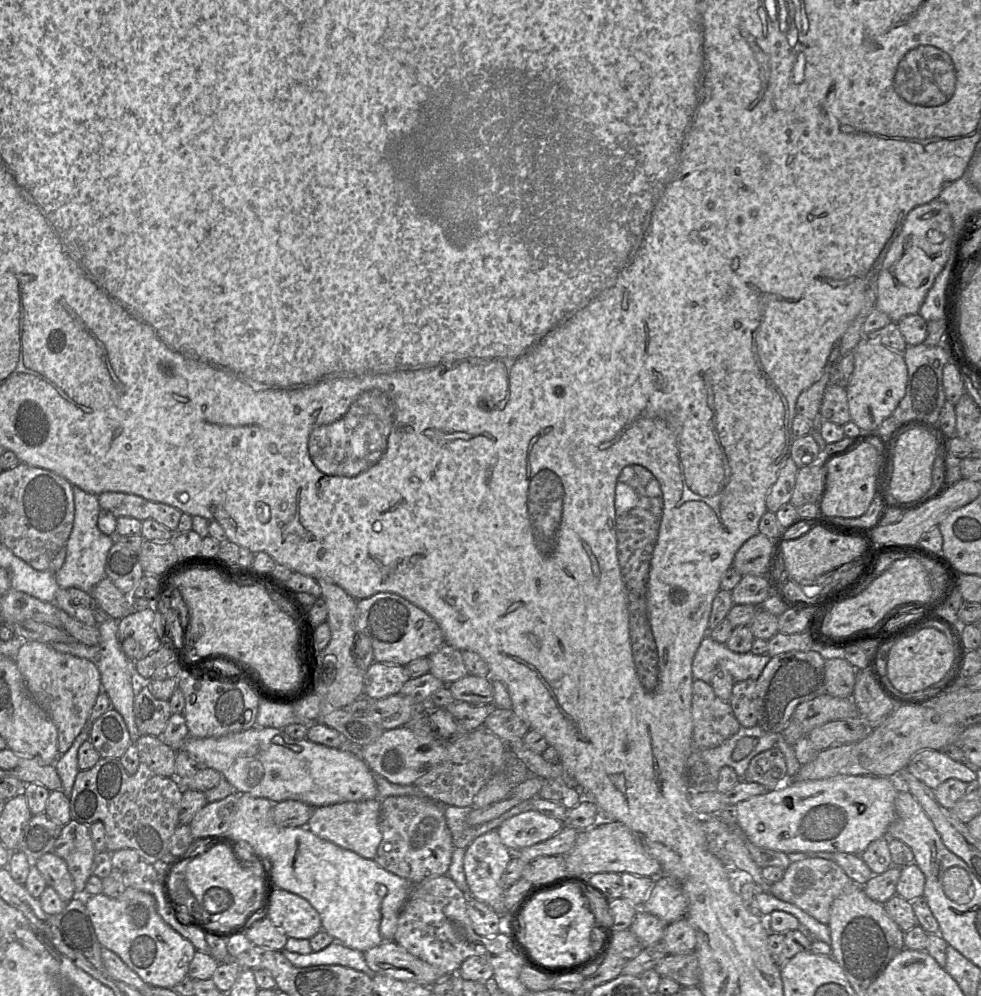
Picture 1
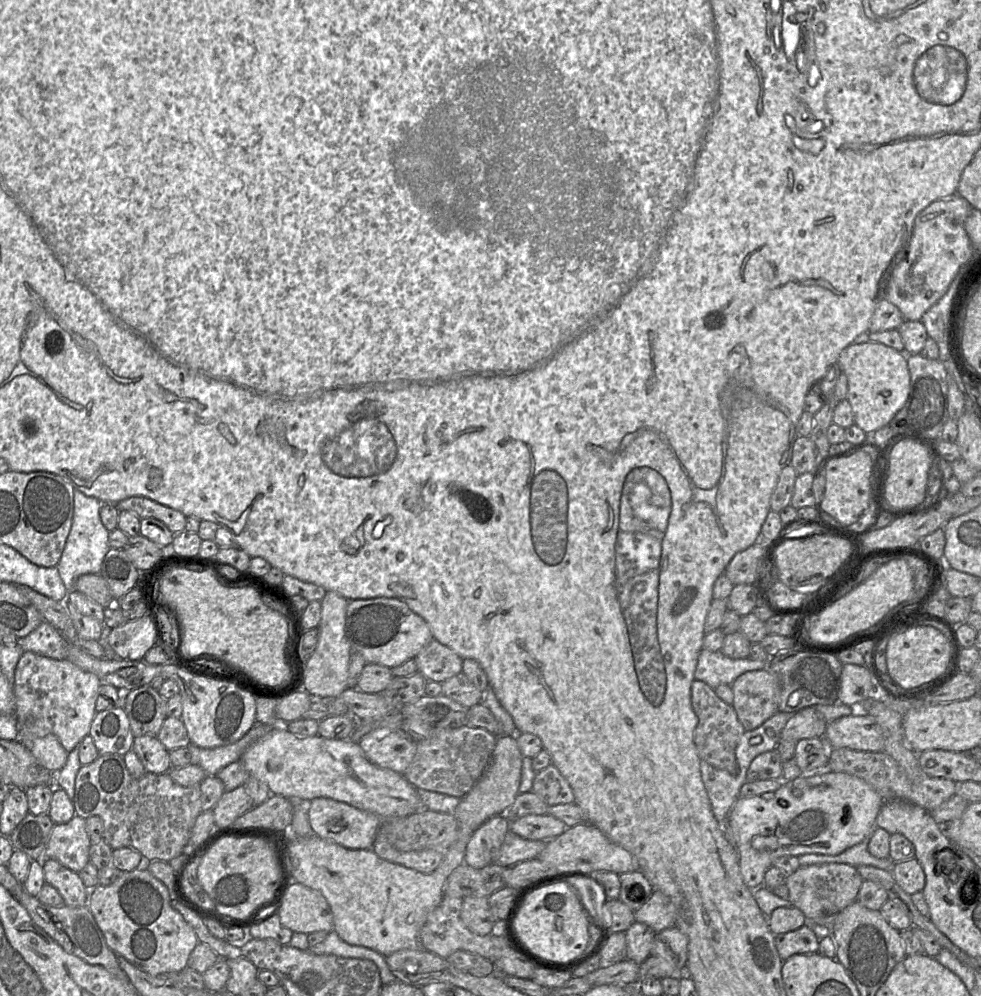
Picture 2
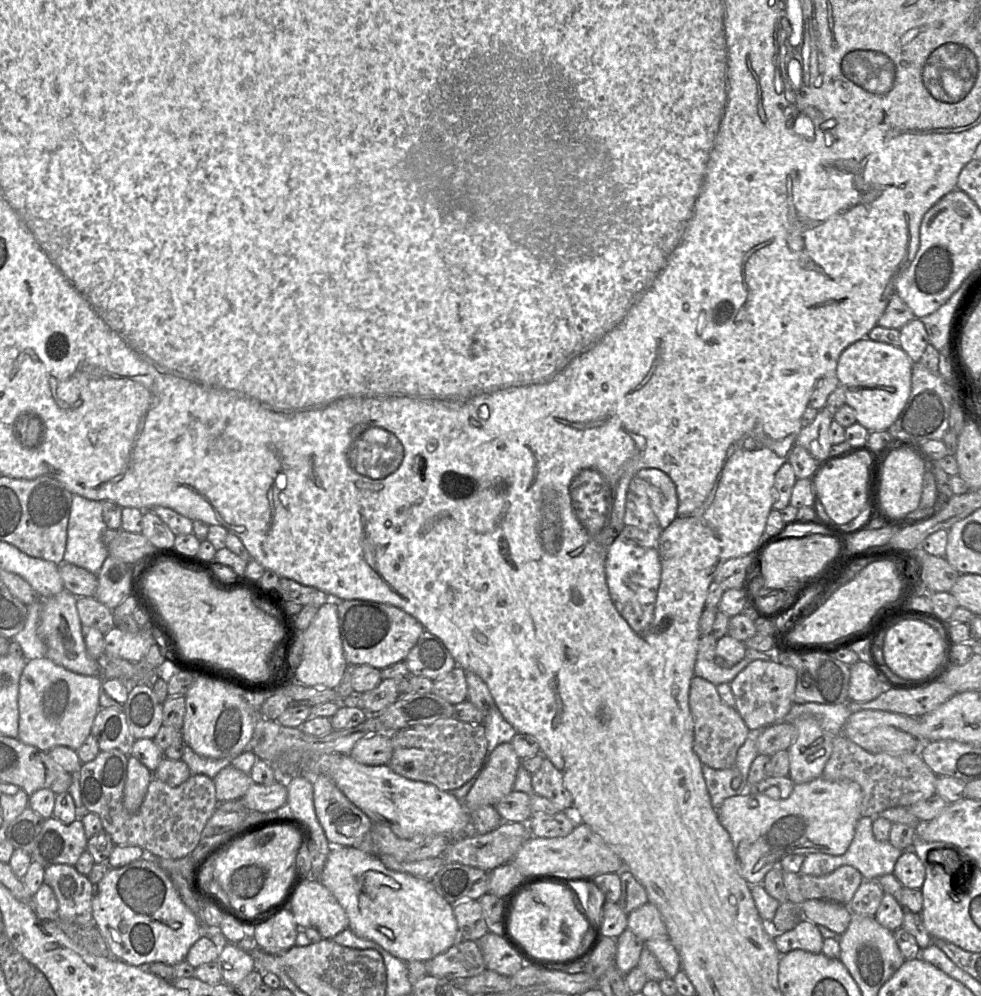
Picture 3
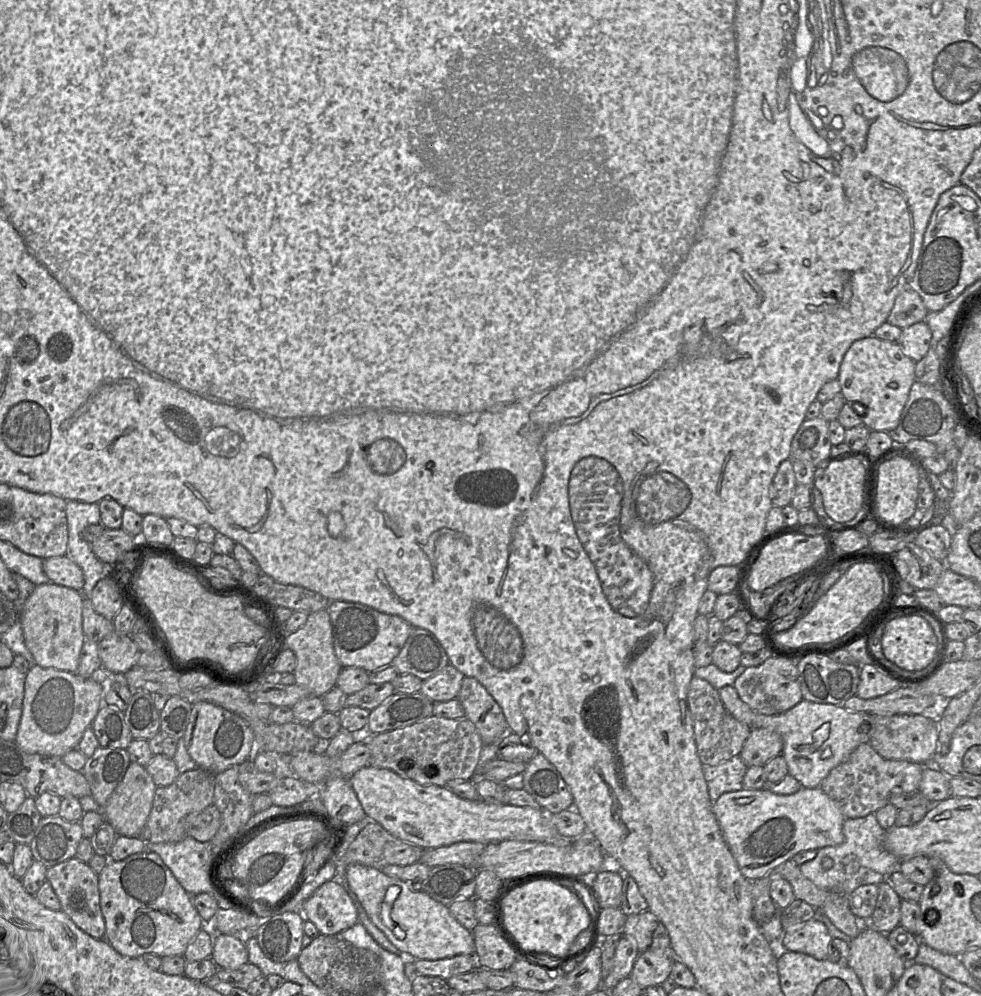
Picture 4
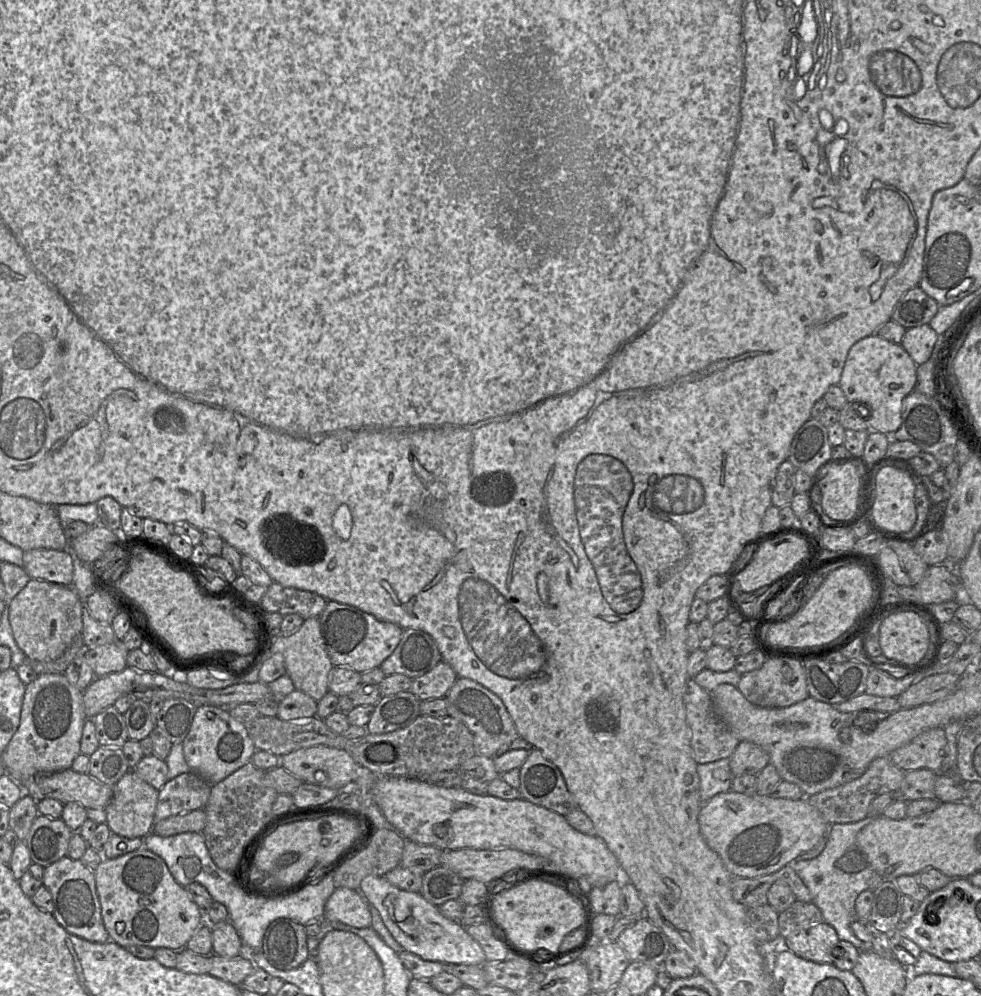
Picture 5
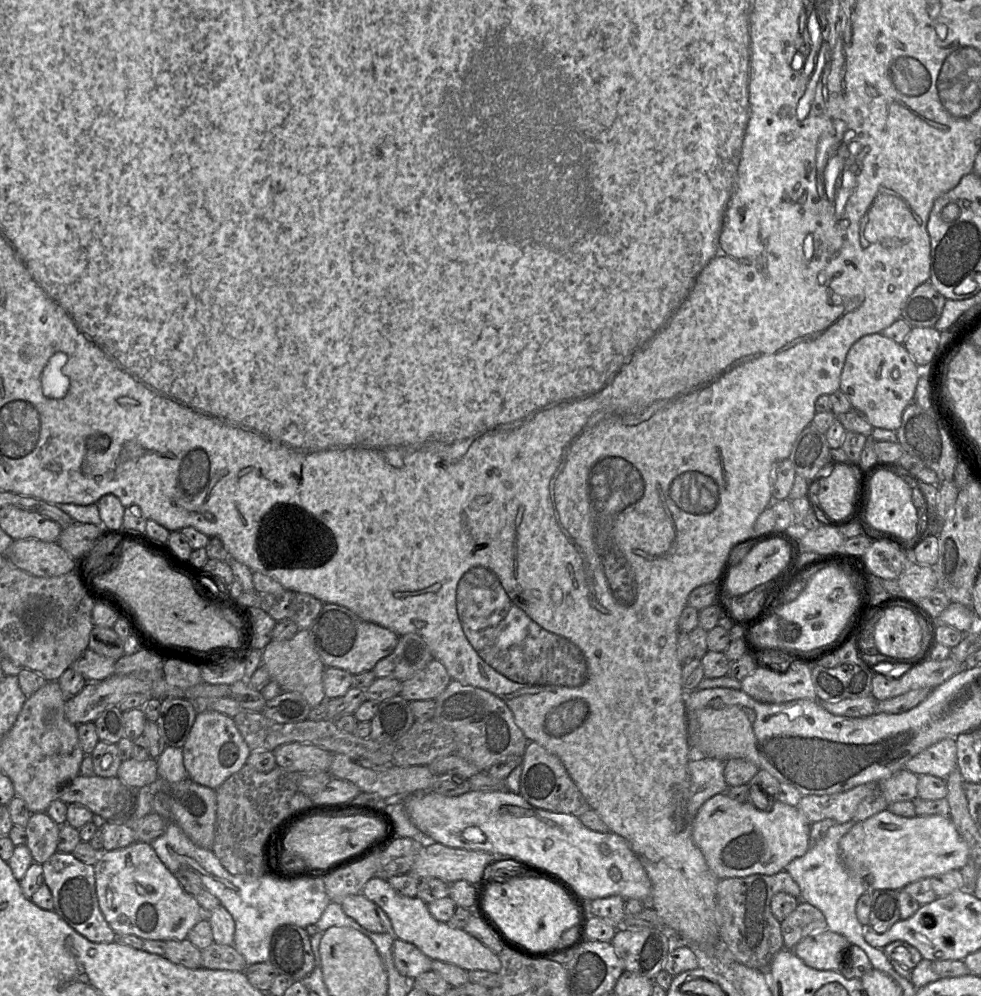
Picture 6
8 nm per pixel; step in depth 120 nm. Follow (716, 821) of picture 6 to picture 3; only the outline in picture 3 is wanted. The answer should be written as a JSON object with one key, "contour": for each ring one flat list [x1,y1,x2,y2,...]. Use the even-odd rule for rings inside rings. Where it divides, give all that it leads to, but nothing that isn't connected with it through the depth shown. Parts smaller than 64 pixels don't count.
{"contour":[[823,776,795,784,789,797,774,799,763,793,726,798,717,809,720,823,728,831,740,875,751,885,762,884,768,871,793,854,843,855,850,846,861,816,863,792,857,782,828,780]]}

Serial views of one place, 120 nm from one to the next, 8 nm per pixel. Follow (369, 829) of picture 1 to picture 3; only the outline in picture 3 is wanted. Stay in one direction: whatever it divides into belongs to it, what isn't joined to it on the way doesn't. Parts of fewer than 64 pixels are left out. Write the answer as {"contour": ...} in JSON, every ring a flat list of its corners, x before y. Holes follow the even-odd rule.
{"contour":[[315,775,310,780,313,784,315,813,329,843,333,847,358,848,373,821,348,799,327,775]]}

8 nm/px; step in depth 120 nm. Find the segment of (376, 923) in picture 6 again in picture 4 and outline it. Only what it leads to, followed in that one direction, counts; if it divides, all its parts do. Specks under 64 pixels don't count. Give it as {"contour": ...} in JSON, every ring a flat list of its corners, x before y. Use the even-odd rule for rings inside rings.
{"contour":[[338,880,321,885,300,905,306,920,315,924,320,934,338,935,358,923,358,911,347,889]]}

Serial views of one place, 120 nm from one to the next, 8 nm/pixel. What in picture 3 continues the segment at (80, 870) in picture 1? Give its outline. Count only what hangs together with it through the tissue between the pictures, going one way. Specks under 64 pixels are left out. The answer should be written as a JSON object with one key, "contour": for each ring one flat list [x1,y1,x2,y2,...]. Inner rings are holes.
{"contour":[[52,816,44,820,30,856,44,868,54,864,75,865,80,855,87,850,87,841,83,823,79,817,70,824,64,824]]}

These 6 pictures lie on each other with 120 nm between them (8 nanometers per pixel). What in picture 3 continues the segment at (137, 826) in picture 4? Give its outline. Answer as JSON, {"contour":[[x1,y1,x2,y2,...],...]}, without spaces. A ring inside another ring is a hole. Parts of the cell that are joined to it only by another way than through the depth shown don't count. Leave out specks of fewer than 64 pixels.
{"contour":[[128,755,123,806,129,813,139,810,152,779,153,773,138,759]]}

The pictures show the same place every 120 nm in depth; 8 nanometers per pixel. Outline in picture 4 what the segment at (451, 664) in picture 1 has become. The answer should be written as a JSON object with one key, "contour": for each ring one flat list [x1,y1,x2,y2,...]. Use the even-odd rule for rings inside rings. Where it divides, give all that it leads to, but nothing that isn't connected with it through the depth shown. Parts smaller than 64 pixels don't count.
{"contour":[[413,627,391,665,399,674,428,679,449,664,448,655,438,639,427,629]]}

